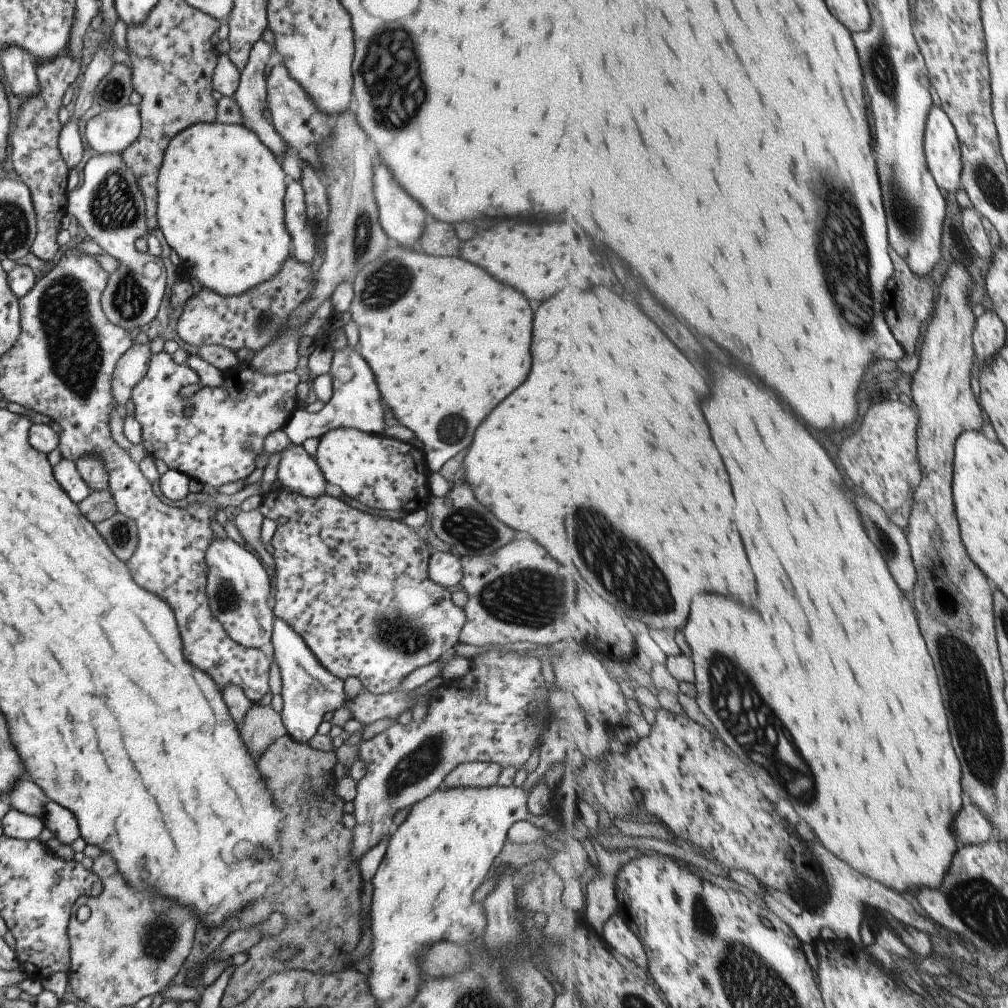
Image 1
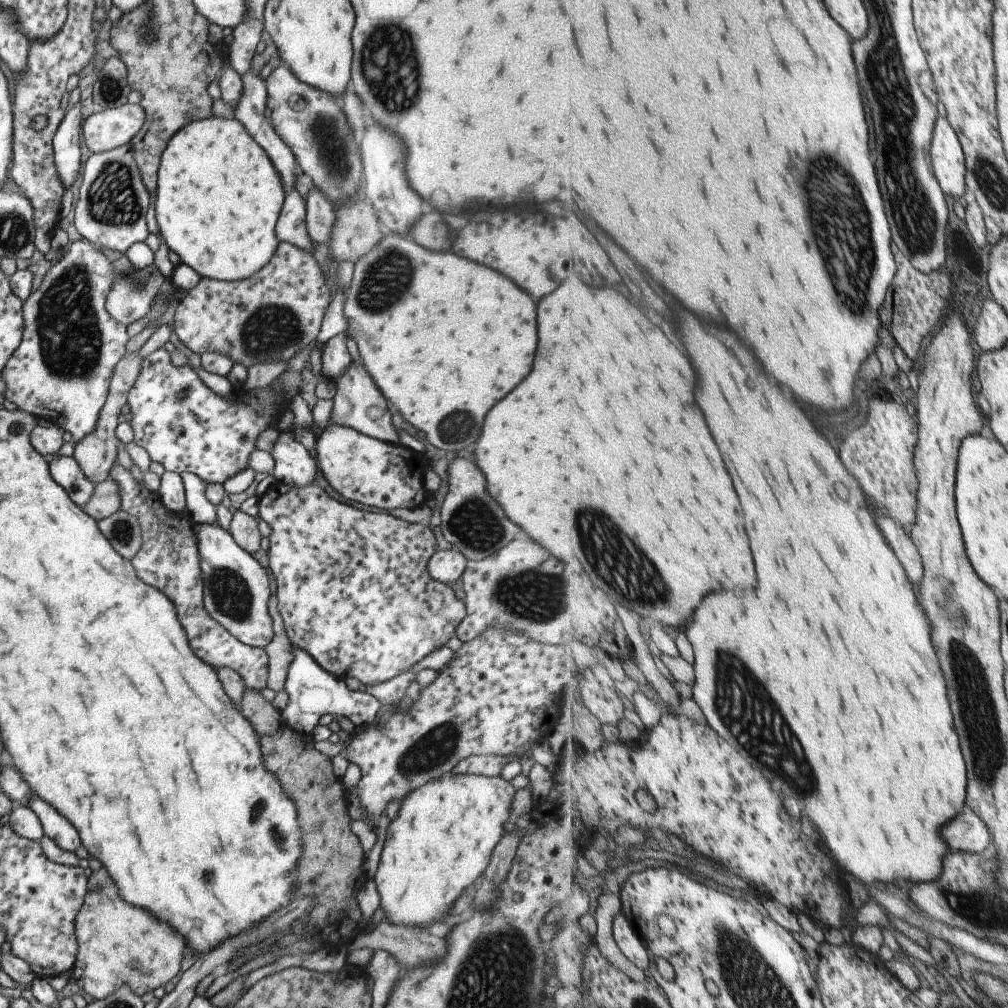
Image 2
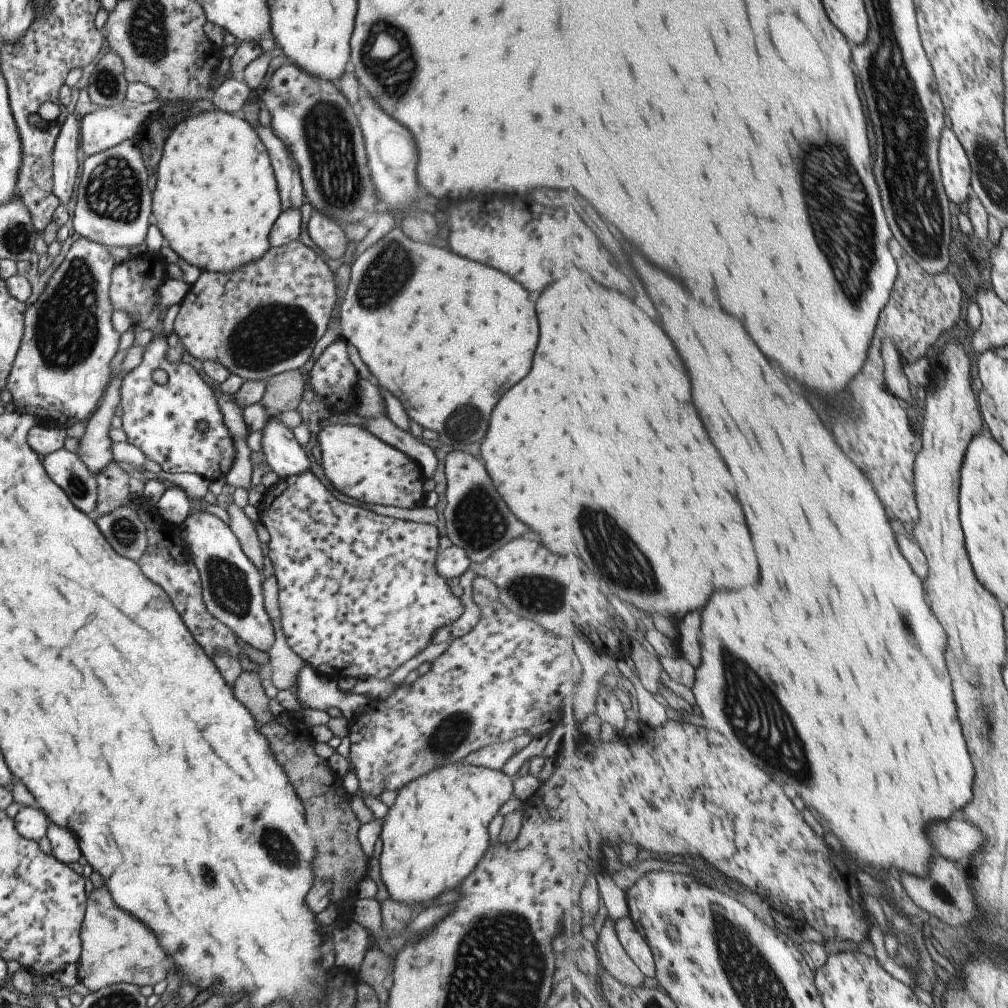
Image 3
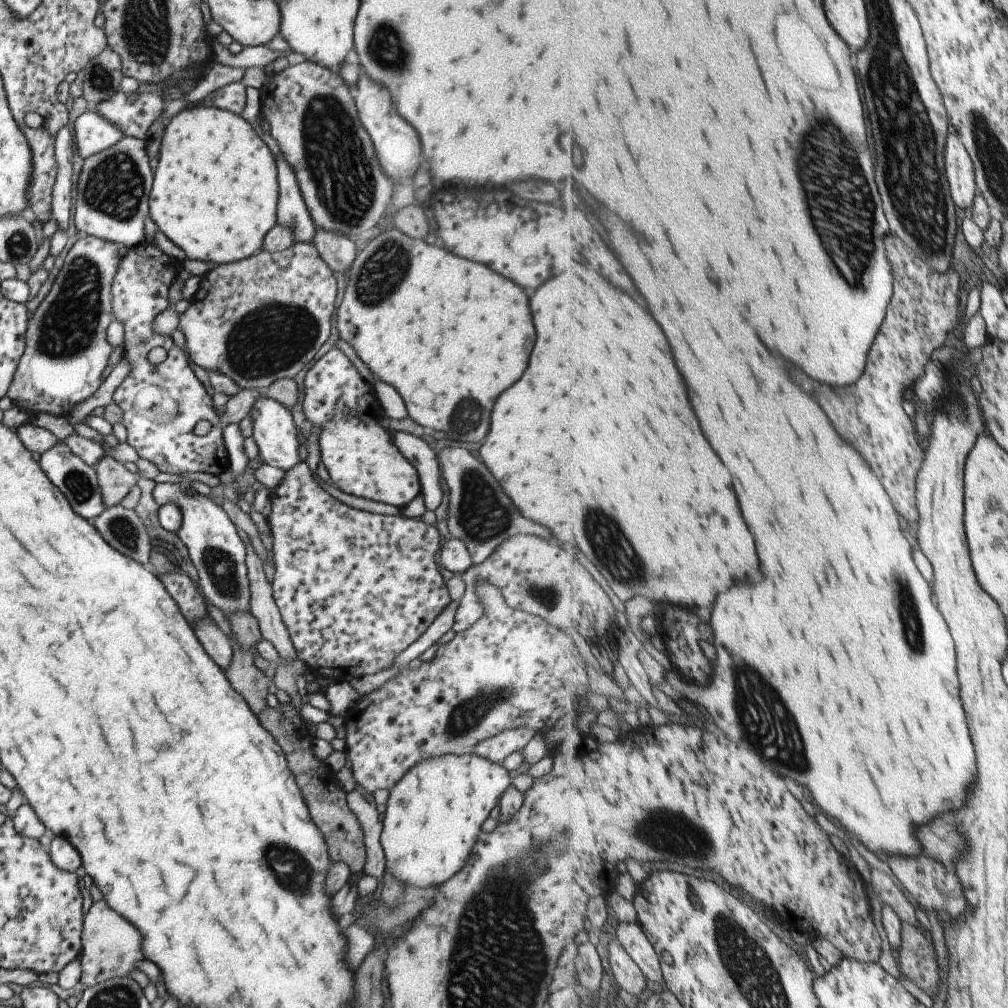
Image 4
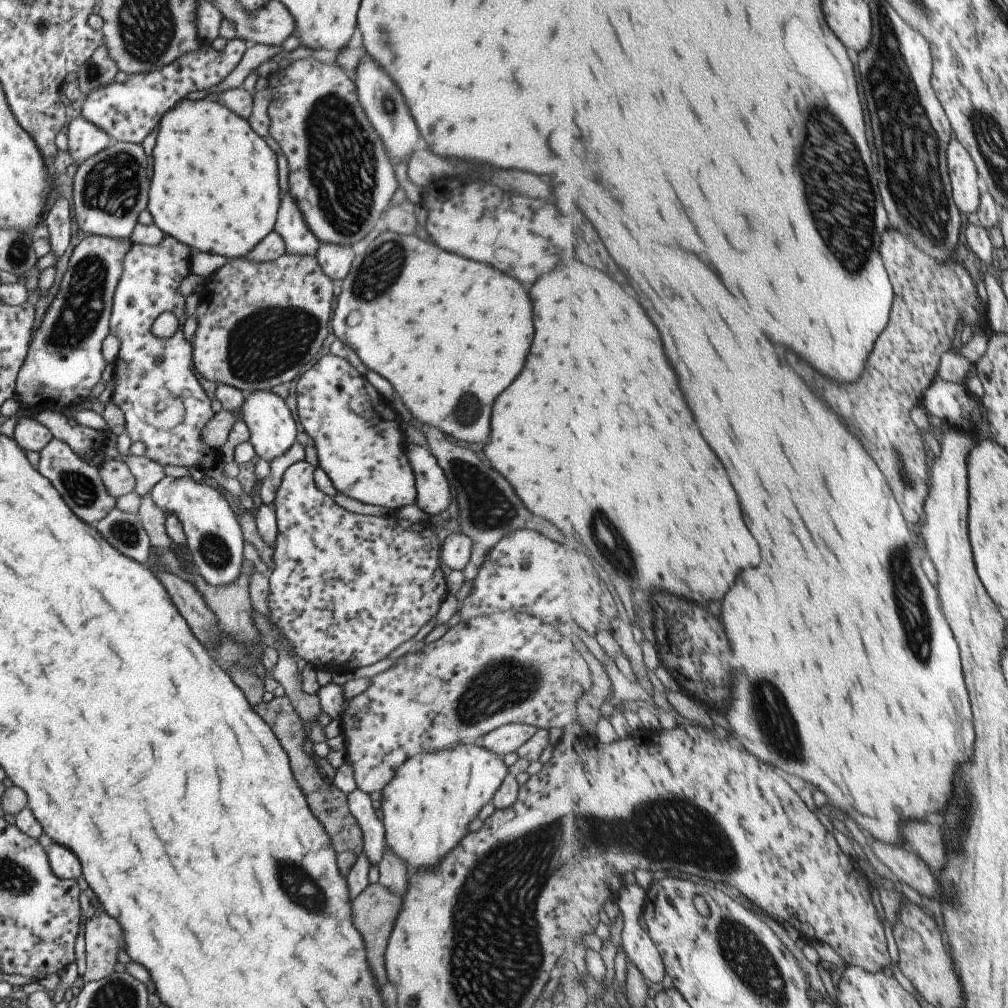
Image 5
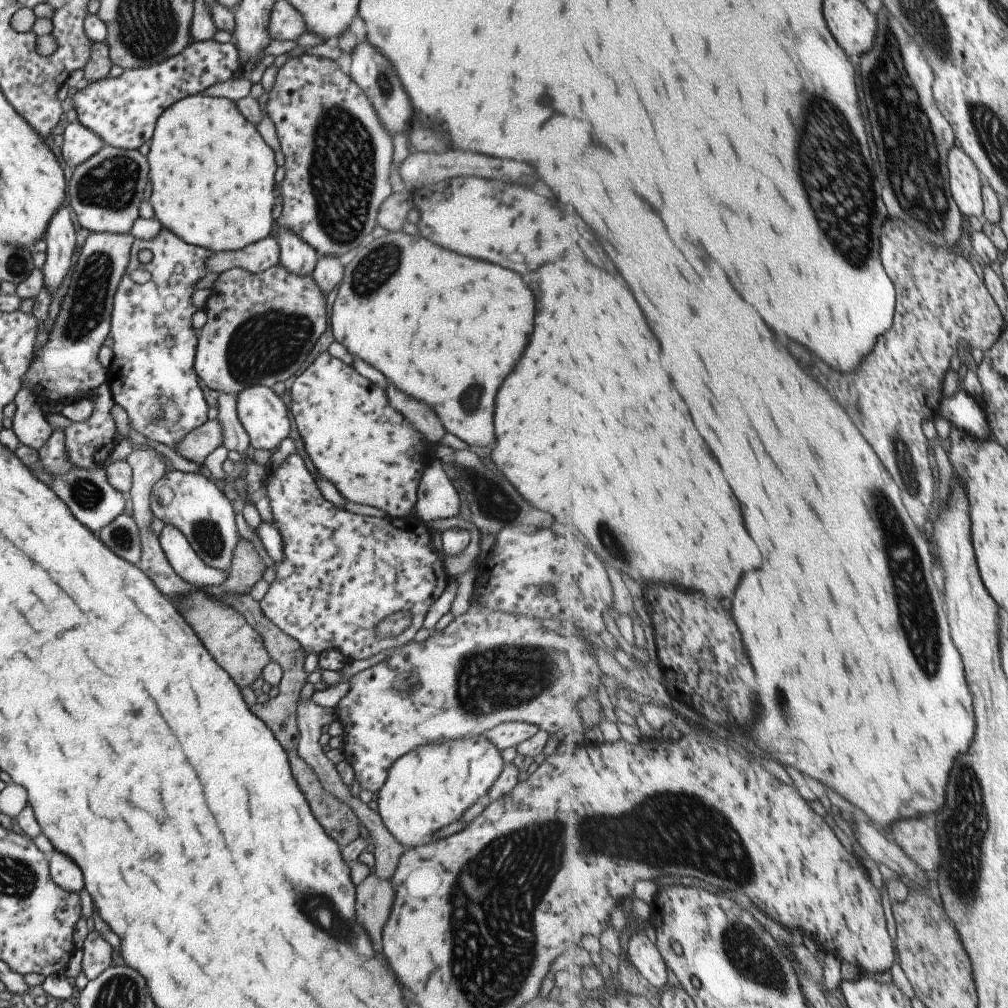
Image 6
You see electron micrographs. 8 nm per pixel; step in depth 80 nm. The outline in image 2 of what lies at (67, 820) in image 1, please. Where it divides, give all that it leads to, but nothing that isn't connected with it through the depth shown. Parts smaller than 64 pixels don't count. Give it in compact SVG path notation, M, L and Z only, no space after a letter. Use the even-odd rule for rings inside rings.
M30 794L28 807L37 815L40 820L44 835L53 840L57 848L67 850L67 852L75 852L75 848L79 848L79 838L77 832L71 828L71 824L67 824L67 820L63 816L55 812L51 806L43 802L37 795Z

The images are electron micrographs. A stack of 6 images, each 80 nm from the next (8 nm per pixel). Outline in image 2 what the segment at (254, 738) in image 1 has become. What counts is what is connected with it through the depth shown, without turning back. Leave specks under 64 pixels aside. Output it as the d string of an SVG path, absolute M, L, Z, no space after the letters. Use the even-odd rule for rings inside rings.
M243 689L239 709L258 738L275 732L281 722L279 711L259 691L253 689Z

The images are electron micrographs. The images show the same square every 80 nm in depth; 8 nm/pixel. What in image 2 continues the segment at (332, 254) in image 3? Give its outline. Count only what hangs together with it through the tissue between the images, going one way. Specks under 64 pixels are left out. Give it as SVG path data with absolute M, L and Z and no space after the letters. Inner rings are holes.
M309 185L307 199L304 202L307 234L313 243L328 244L334 225L334 210L324 196Z

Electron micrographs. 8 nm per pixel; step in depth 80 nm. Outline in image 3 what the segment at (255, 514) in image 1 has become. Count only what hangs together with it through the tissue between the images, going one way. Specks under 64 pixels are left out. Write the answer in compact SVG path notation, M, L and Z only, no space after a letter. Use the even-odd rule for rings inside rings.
M232 500L223 514L229 528L237 537L243 554L245 554L249 562L253 563L258 572L261 573L263 557L261 556L261 548L259 547L260 542L257 539L251 521L245 517L241 509Z

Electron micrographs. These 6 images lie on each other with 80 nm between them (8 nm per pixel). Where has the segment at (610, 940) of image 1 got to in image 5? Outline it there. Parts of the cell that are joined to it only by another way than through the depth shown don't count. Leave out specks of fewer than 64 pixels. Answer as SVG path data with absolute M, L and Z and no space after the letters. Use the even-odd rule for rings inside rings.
M629 885L622 891L626 893L617 900L624 920L622 946L628 958L645 978L651 982L663 982L668 972L662 954L644 924L646 891L639 885Z

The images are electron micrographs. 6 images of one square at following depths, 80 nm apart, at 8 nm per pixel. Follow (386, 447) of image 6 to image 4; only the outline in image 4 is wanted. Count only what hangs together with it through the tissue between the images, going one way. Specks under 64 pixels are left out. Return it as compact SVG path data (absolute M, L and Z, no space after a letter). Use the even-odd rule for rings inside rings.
M334 346L303 376L302 412L318 432L320 461L341 492L401 509L420 492L416 470L393 444L390 432L372 417L378 400L372 385L359 377Z

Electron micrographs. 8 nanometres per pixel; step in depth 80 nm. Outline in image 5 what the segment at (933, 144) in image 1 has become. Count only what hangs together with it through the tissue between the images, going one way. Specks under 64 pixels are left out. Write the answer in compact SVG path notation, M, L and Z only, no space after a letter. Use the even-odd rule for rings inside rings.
M953 138L953 144L948 148L948 167L954 199L961 207L961 212L977 214L980 209L981 175L971 154L957 138Z

